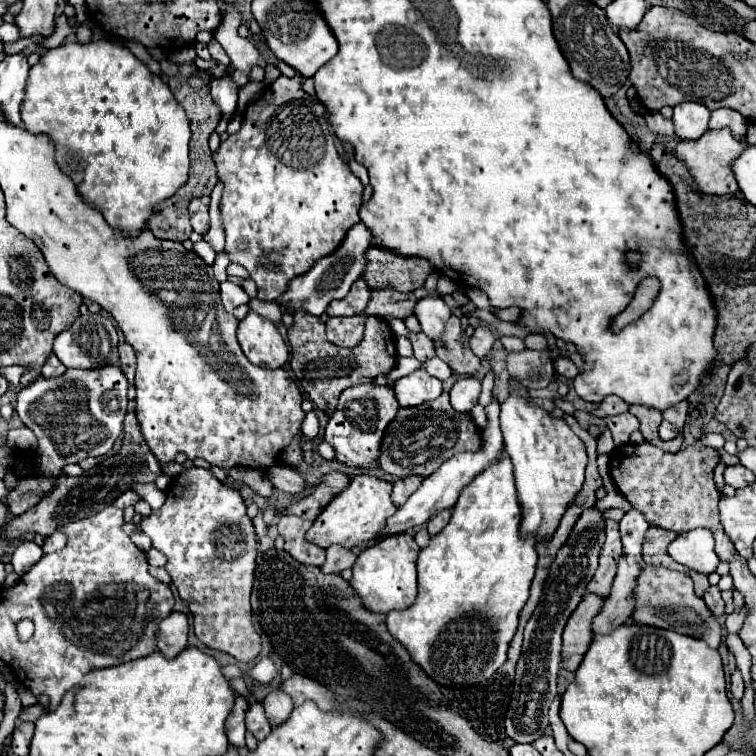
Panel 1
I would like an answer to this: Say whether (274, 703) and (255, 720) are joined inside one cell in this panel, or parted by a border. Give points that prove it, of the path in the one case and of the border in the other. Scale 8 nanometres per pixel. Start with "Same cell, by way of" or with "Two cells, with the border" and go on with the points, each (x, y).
Two cells, with the border (260, 700), (260, 702), (263, 704), (263, 707), (265, 708), (266, 718), (273, 727)

